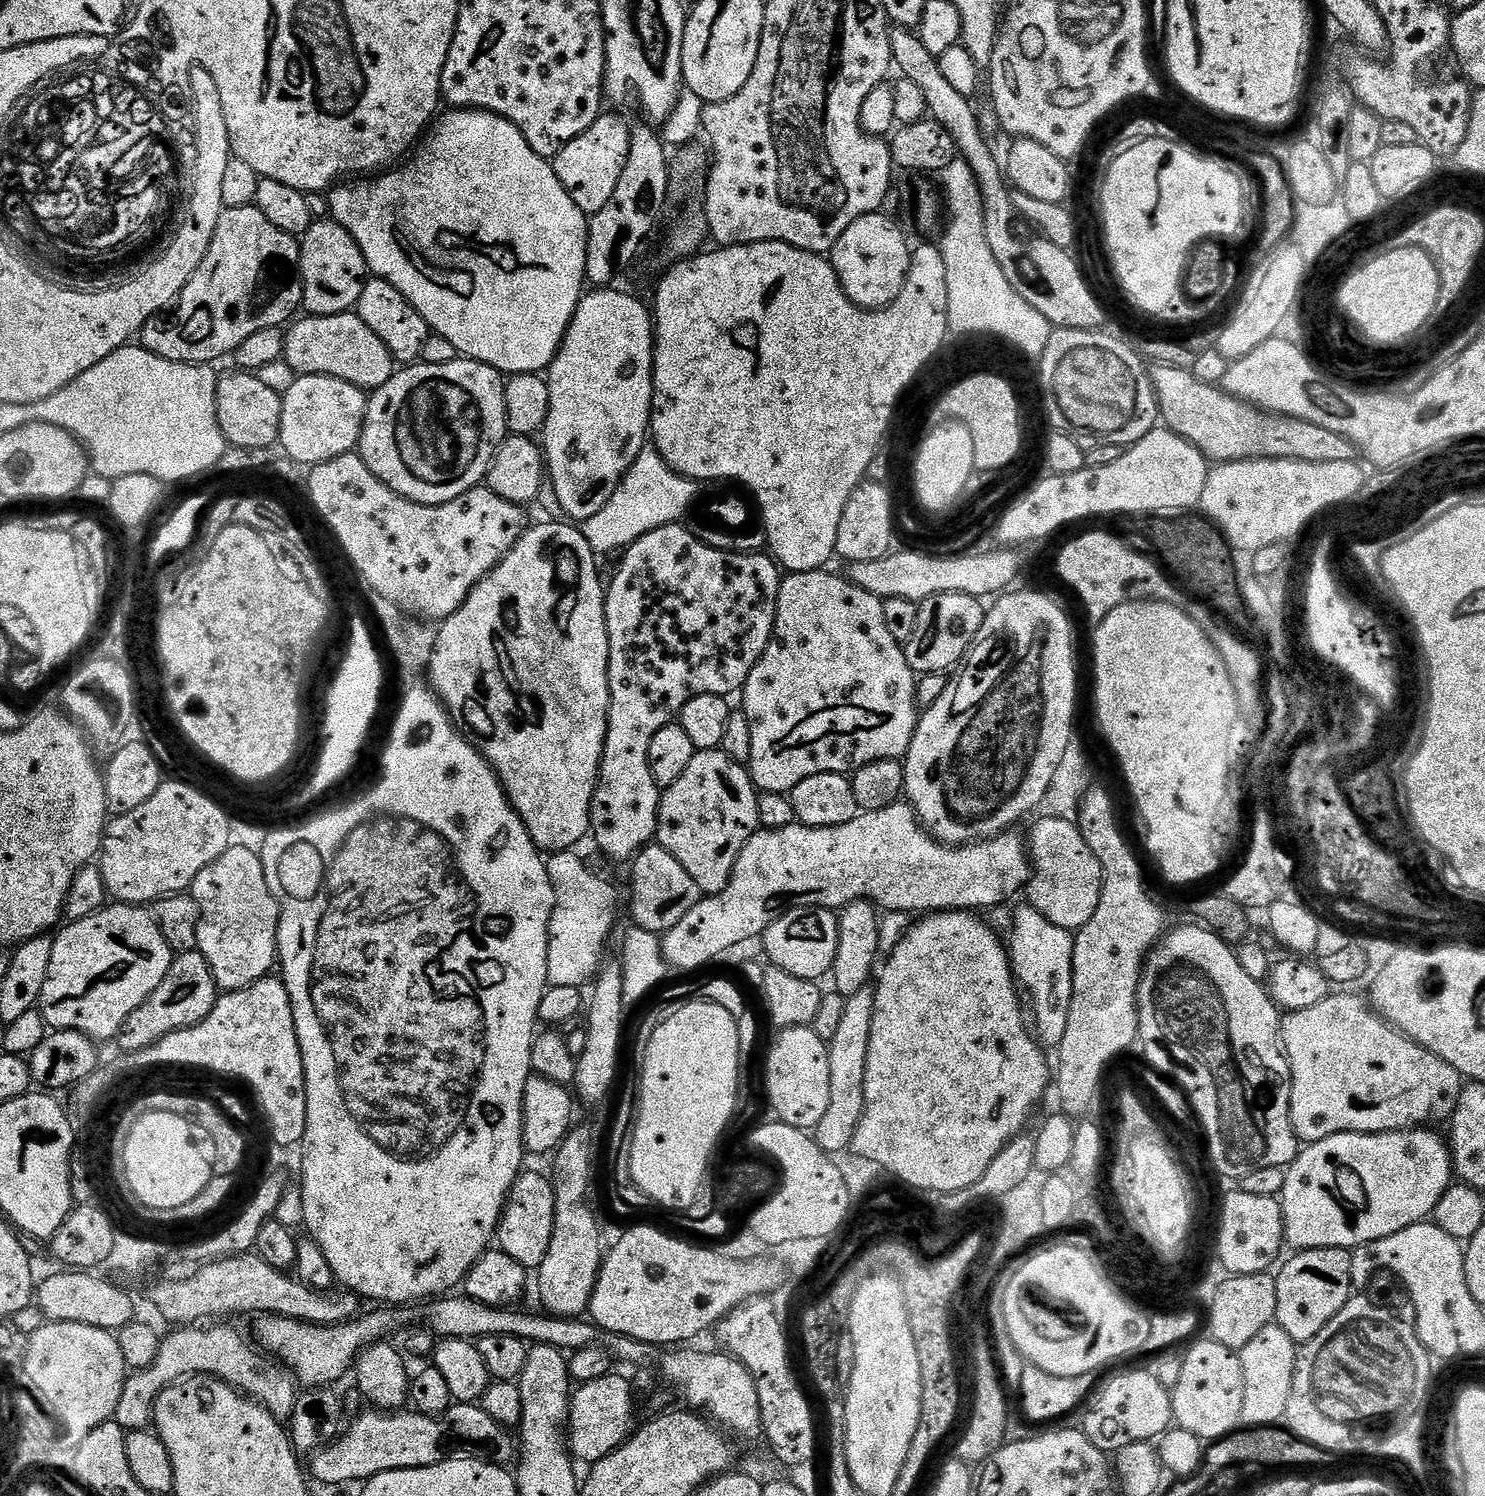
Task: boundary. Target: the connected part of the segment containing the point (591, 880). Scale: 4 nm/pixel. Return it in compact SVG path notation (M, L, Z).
M557 852L547 861L552 885L556 887L548 931L548 983L554 988L574 986L583 989L595 981L605 959L604 947L616 924L616 888L610 881L595 876L572 855L576 854Z

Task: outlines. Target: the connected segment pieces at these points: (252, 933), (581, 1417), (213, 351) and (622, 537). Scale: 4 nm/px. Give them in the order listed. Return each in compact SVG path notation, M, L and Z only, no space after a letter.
M230 846L192 883L190 895L198 902L197 949L206 958L221 993L238 992L265 979L278 964L276 935L280 905L266 882L259 855L248 846Z
M609 1374L594 1382L580 1384L572 1394L572 1409L568 1415L570 1451L577 1461L585 1460L588 1466L597 1464L616 1448L627 1442L632 1424L633 1381L628 1376Z
M255 206L225 208L202 266L180 291L172 320L164 314L147 320L138 340L158 358L211 365L216 362L212 360L231 357L250 334L287 325L303 303L300 240L278 230Z
M645 446L638 454L634 466L630 466L622 478L618 490L614 490L608 505L594 514L592 520L583 521L584 537L597 554L626 550L638 542L638 538L650 534L650 530L683 521L688 507L696 500L696 488L697 481L675 472L655 446Z

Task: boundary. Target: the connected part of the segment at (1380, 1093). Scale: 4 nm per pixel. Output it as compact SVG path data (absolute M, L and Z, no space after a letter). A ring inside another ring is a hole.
M1330 994L1318 1006L1310 1006L1310 1010L1298 1010L1288 1012L1280 1022L1280 1039L1284 1042L1284 1056L1286 1057L1286 1067L1290 1073L1292 1081L1292 1093L1290 1094L1290 1114L1292 1115L1292 1125L1301 1141L1311 1142L1330 1138L1339 1132L1397 1132L1403 1128L1418 1128L1427 1125L1428 1120L1447 1121L1455 1112L1460 1093L1462 1091L1462 1077L1454 1066L1450 1066L1446 1061L1438 1059L1430 1050L1426 1050L1421 1044L1416 1044L1397 1028L1392 1027L1379 1012L1375 1011L1367 999L1360 996L1336 996Z

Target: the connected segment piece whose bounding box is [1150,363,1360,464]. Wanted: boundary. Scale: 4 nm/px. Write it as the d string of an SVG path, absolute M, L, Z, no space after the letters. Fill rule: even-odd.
M1157 363L1150 372L1156 396L1160 399L1160 414L1163 423L1177 432L1184 440L1189 440L1212 462L1229 460L1294 460L1300 464L1352 461L1359 459L1360 451L1356 444L1344 435L1336 434L1312 423L1296 420L1294 417L1275 415L1232 395L1223 387L1200 381L1194 372L1172 368L1168 364Z

